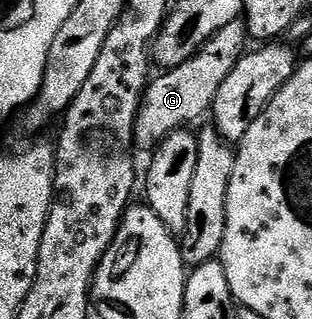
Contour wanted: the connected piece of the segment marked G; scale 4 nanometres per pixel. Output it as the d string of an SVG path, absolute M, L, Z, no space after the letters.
M243 18L235 19L230 21L230 25L226 25L226 29L218 29L218 33L213 39L204 44L194 57L190 57L182 65L165 70L160 73L164 75L158 76L157 79L155 76L144 91L144 102L140 104L140 111L136 115L135 146L141 147L145 153L151 153L159 147L160 142L171 131L187 128L192 125L188 123L202 118L203 115L205 118L211 112L214 97L218 97L218 89L222 89L222 81L226 81L226 77L230 77L230 69L234 69L234 65L238 65L240 56L245 54L246 48L249 46L247 43L250 43L250 36L245 20Z

